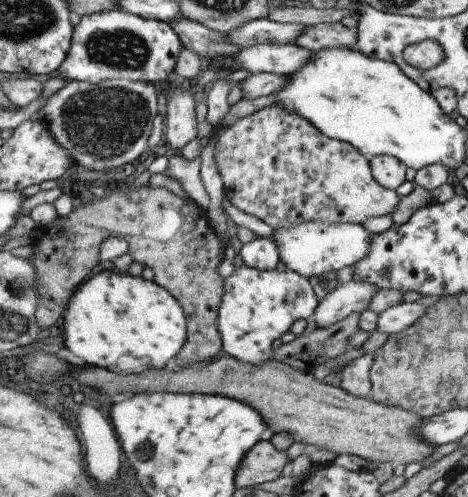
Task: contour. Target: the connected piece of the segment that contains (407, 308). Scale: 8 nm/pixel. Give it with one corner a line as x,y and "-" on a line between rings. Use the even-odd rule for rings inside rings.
416,302
395,304
377,314
376,330
387,335
400,332
421,317
424,311
425,307

